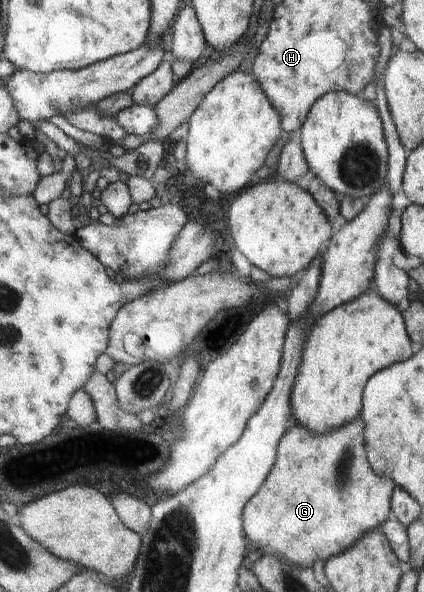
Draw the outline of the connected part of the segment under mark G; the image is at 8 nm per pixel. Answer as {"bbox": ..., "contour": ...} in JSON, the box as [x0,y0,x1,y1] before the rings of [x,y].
{"bbox":[243,416,396,567],"contour":[[[360,416],[352,422],[346,423],[329,433],[315,433],[309,431],[305,426],[295,423],[280,439],[276,456],[277,459],[265,480],[265,484],[263,484],[263,486],[259,488],[259,492],[249,500],[243,512],[245,535],[258,547],[260,553],[276,553],[286,559],[291,565],[312,567],[317,560],[323,560],[325,562],[331,556],[348,550],[365,532],[379,528],[383,522],[387,521],[389,514],[392,512],[391,496],[396,485],[388,477],[375,474],[373,468],[369,465],[364,444],[364,421]]]}

